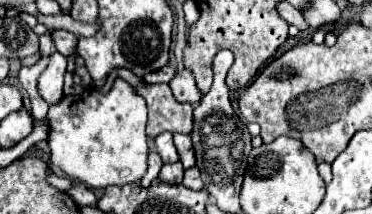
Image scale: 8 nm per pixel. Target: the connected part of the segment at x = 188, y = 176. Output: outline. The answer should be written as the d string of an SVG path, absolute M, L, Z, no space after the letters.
M197 167L185 169L183 183L185 183L189 189L193 189L193 191L199 191L199 189L203 189L203 181L201 181L201 177L199 177L199 169L197 169Z

